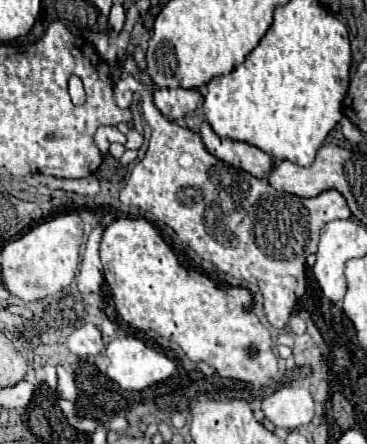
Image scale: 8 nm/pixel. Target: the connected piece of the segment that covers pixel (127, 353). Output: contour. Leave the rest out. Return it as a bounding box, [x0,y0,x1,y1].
[106,335,176,391]

